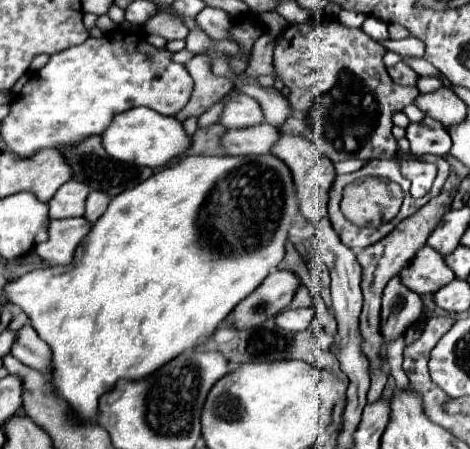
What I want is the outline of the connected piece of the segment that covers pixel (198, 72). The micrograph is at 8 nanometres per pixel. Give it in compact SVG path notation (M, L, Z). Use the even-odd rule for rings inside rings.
M196 54L190 62L186 62L186 70L194 78L194 94L190 102L174 116L178 122L186 118L200 118L210 106L220 102L232 88L232 80L216 78L210 70L210 60L206 54Z

